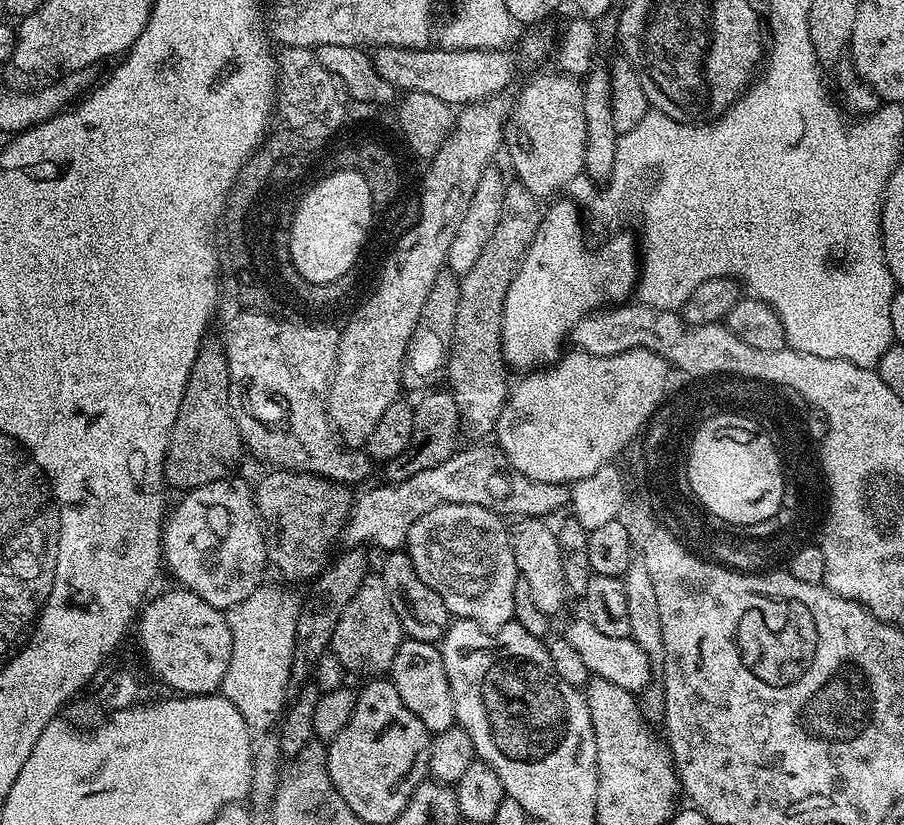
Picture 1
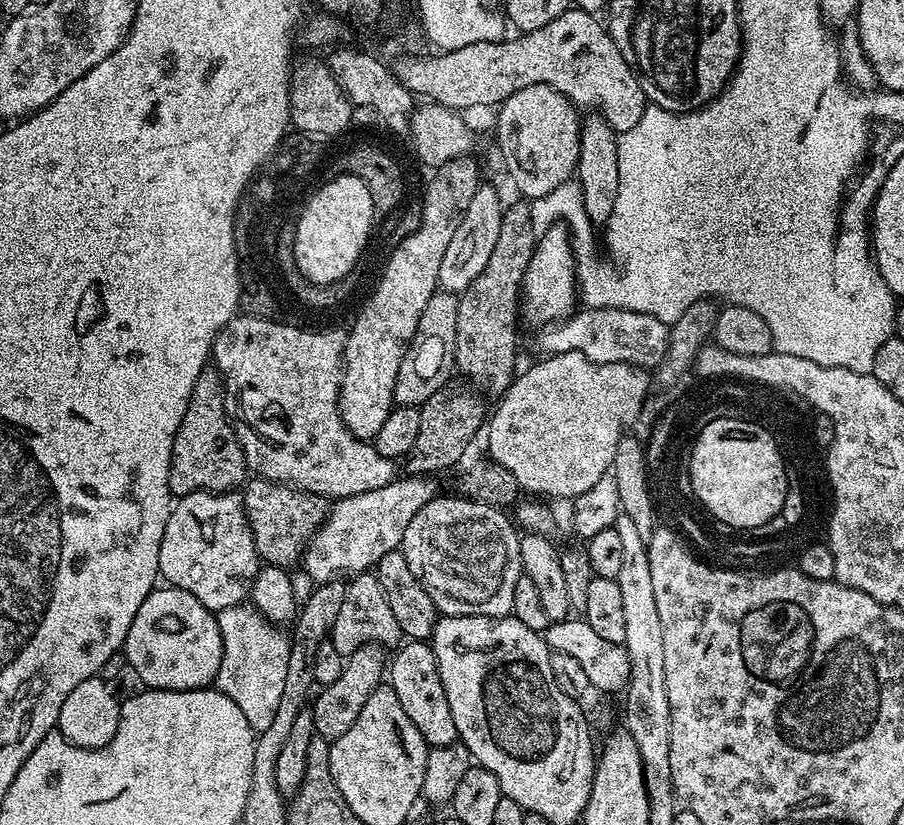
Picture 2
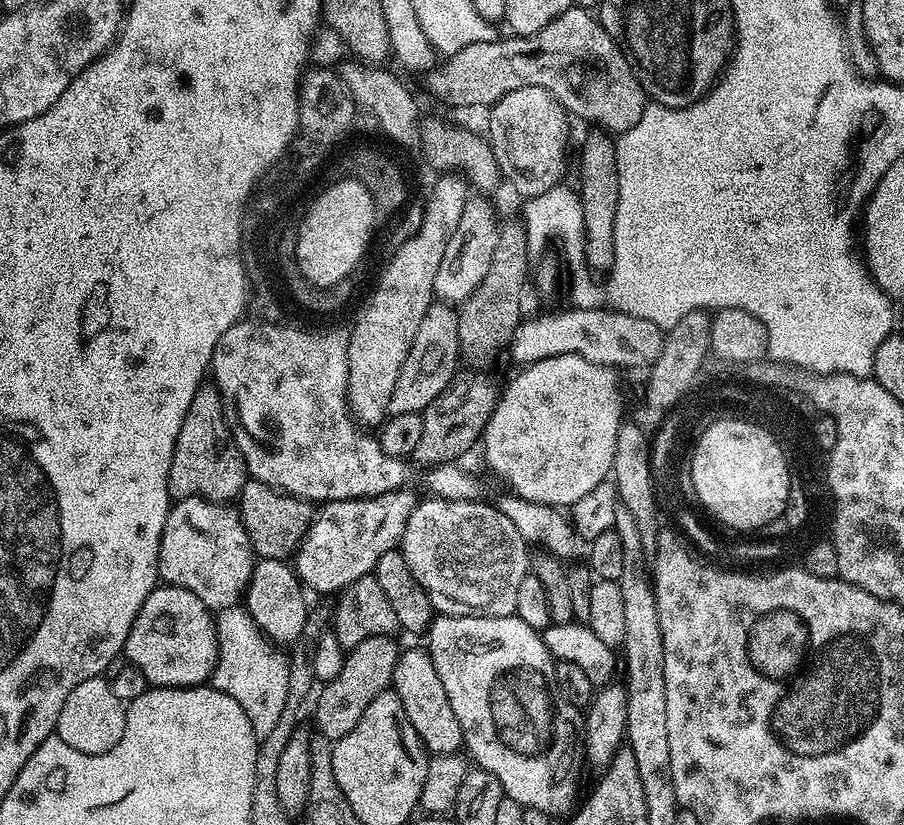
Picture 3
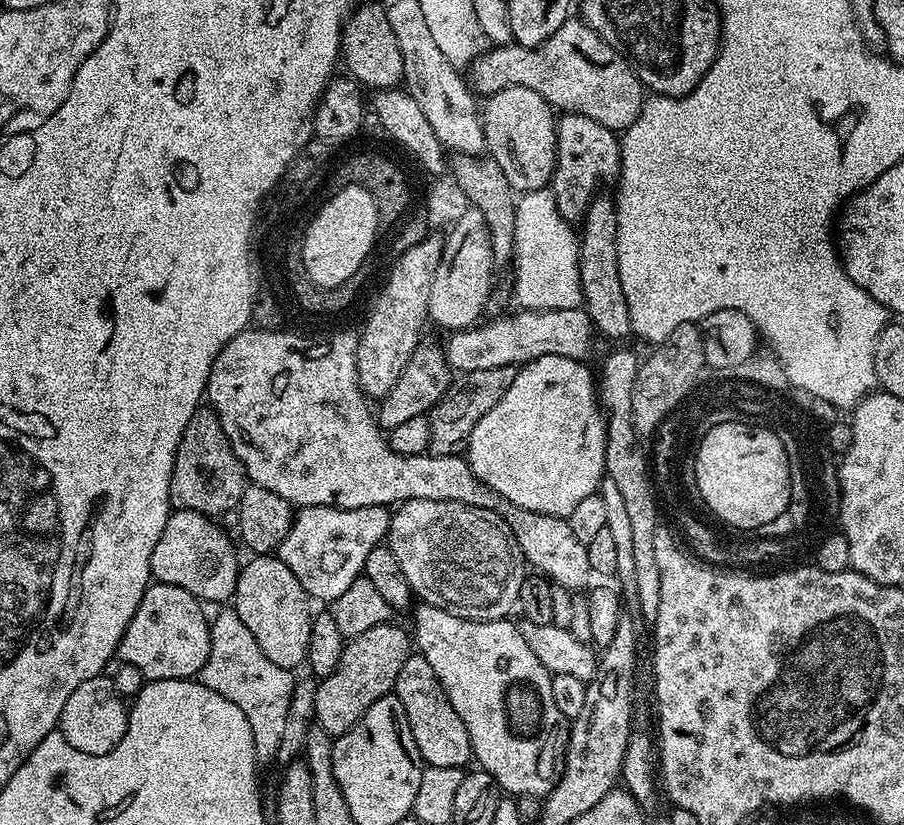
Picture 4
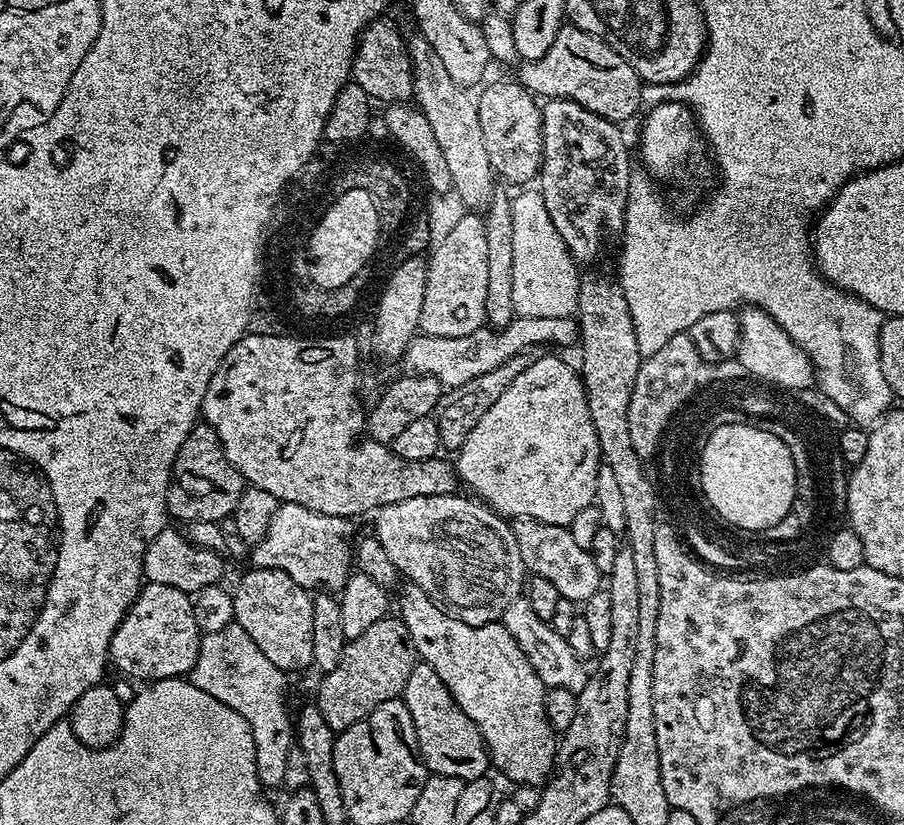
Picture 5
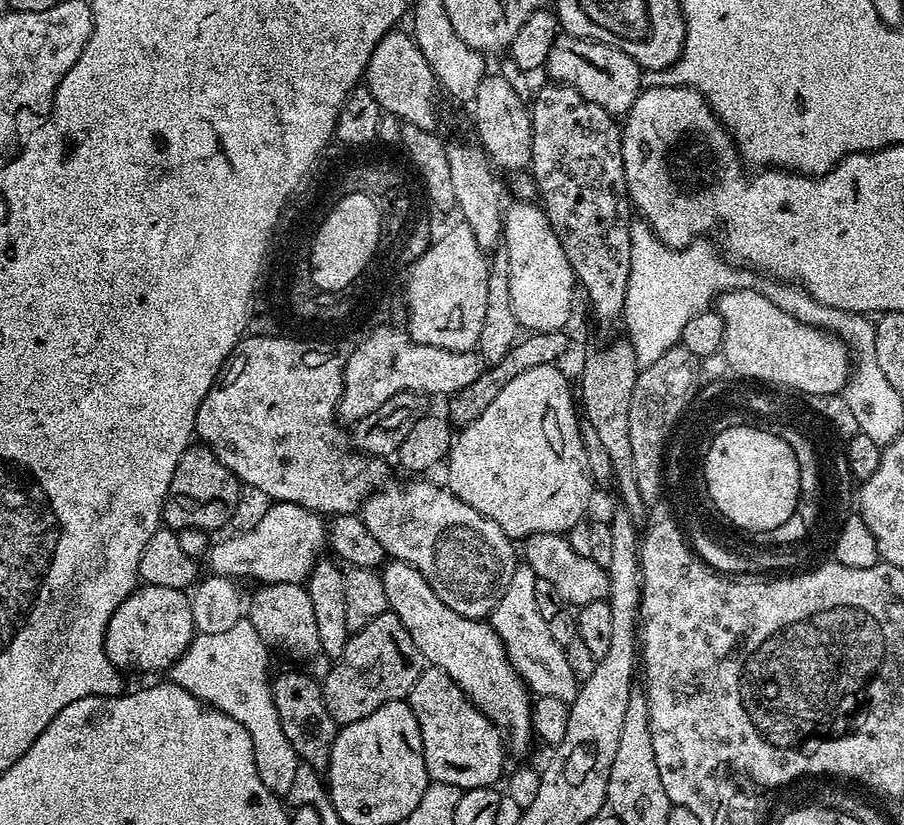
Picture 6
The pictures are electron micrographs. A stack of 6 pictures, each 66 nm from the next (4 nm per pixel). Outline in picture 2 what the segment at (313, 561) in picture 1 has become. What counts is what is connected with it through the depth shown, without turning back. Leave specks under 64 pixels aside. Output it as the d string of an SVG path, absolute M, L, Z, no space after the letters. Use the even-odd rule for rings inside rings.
M252 478L243 485L242 499L248 525L254 538L256 555L265 565L294 569L301 563L305 547L316 529L328 515L329 501L312 492L297 490L291 484L277 484L275 480Z

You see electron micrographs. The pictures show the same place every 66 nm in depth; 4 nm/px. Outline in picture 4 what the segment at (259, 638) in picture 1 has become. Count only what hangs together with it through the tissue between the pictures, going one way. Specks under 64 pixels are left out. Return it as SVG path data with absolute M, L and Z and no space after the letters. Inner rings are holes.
M236 611L220 612L216 620L214 616L210 624L210 654L198 679L210 690L222 694L222 698L230 698L230 702L234 702L234 706L246 714L246 722L250 722L250 730L254 734L257 765L270 763L284 744L288 715L292 712L292 691L296 688L292 676L289 669L275 665L266 658Z

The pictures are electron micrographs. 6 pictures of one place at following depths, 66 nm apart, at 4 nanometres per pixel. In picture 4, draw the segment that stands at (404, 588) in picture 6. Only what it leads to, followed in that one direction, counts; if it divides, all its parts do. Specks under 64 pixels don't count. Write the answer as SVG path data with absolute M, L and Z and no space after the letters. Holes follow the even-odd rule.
M421 603L419 607L415 609L415 651L430 662L450 706L454 706L458 718L462 718L470 734L475 763L491 774L497 785L513 797L547 797L564 772L570 731L570 722L562 710L558 710L554 693L550 691L553 673L538 662L538 654L530 650L530 642L526 642L515 623L511 624L511 619L463 620L432 604Z

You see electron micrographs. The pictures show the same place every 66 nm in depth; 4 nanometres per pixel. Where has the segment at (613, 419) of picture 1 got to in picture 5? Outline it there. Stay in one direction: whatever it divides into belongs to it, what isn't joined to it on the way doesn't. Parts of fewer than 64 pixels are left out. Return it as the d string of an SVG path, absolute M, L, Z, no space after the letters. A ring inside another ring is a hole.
M546 354L542 358L538 358L538 362L534 362L534 366L526 366L526 370L522 370L522 374L518 374L518 378L514 378L514 382L510 382L510 387L502 393L502 398L498 398L498 402L494 402L494 406L490 406L490 410L486 410L486 414L482 414L482 422L478 422L478 426L474 426L474 430L470 430L470 438L466 438L466 442L458 449L457 456L460 457L454 460L454 467L459 479L463 483L465 480L477 492L473 493L493 512L498 512L505 518L523 518L551 524L571 525L573 518L581 510L593 507L596 499L596 479L602 463L598 434L594 430L594 422L590 418L590 406L586 402L586 390L581 373L568 366L556 354Z

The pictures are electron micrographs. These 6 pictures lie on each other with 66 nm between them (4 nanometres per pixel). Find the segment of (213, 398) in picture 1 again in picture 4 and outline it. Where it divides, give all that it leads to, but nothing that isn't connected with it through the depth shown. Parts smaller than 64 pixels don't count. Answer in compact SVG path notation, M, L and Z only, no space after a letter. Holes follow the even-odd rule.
M208 406L197 408L194 418L186 422L186 430L178 442L168 491L171 507L220 518L231 508L232 511L239 509L245 487L244 468L230 446L230 438L226 438L226 430L222 430L218 414Z

